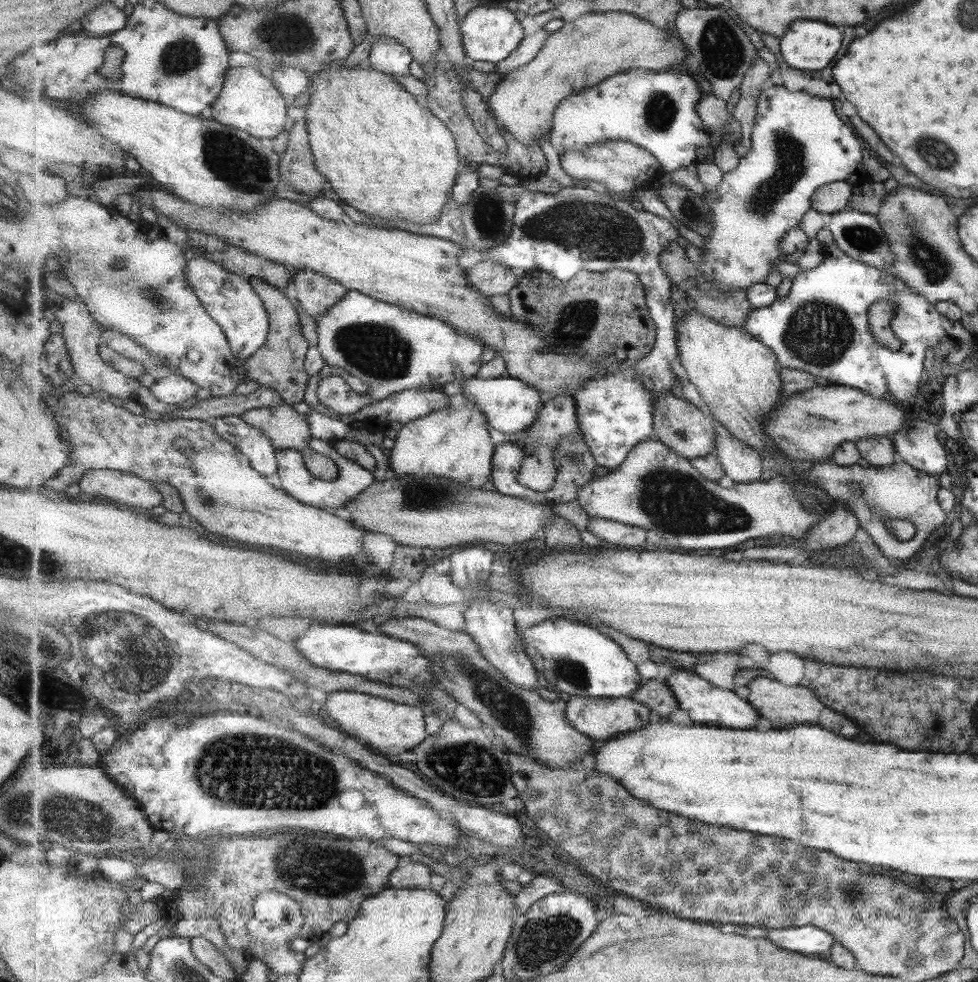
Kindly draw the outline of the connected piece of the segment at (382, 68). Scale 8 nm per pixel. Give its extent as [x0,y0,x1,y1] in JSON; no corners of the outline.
[368,38,413,77]

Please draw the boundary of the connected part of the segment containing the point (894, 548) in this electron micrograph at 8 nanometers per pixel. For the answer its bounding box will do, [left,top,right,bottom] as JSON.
[804,460,945,564]

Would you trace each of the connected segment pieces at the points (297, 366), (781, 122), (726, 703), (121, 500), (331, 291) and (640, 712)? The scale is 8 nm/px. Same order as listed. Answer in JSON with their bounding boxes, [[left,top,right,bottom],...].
[[246,277,310,405],[698,79,869,293],[665,669,761,729],[79,469,163,509],[292,269,349,321],[566,696,651,742]]

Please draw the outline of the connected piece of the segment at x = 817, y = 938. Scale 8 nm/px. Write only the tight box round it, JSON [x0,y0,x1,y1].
[766,924,835,956]

